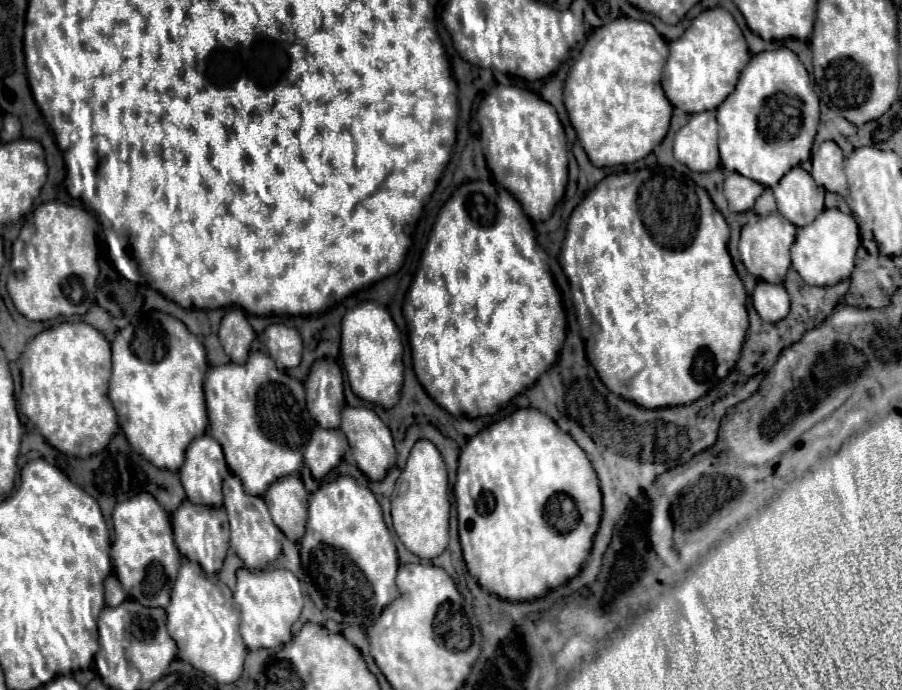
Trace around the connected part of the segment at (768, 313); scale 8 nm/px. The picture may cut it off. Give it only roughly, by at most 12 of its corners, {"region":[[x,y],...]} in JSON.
{"region":[[760,280],[752,304],[764,322],[790,312],[782,284]]}

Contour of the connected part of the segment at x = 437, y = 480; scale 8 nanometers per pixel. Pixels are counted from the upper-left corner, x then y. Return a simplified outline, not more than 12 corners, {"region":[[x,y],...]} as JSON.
{"region":[[418,440],[394,494],[400,542],[432,560],[448,546],[448,476]]}

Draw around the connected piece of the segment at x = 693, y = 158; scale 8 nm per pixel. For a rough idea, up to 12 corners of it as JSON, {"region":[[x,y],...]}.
{"region":[[714,112],[692,114],[674,158],[694,172],[720,166]]}

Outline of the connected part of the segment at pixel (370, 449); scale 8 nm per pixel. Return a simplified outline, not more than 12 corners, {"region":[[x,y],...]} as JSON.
{"region":[[370,408],[342,410],[354,462],[370,480],[396,464],[388,426]]}

